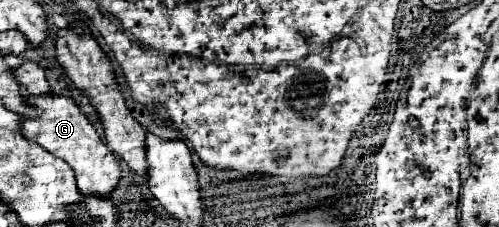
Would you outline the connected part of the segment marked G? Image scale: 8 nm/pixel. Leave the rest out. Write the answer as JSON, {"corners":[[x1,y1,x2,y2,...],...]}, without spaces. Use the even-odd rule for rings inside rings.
{"corners":[[35,95,25,99,27,105,41,109,39,117,21,117,21,135,49,153,61,157,71,165,77,177,77,189,81,195,97,195,107,197,113,187,119,183,121,169,115,159,115,155,107,149,105,141,97,137,95,127,87,121,87,117,79,111,73,99,69,97,57,97,57,95]]}

